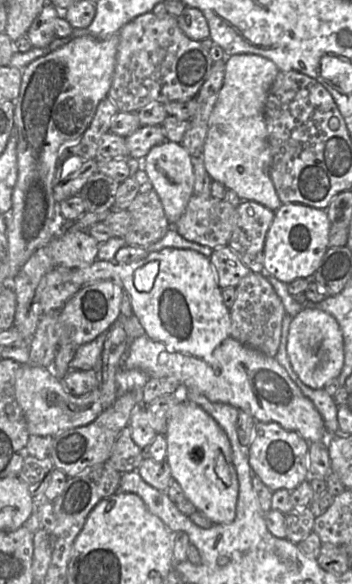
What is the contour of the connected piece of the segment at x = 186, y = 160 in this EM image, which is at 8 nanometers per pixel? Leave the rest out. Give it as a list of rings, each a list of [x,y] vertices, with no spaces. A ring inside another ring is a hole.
[[[165,140],[152,147],[141,160],[141,166],[146,172],[153,190],[158,195],[170,227],[174,225],[184,213],[190,197],[193,195],[194,174],[192,156],[181,145]]]

